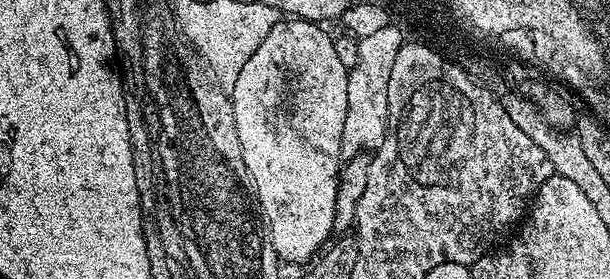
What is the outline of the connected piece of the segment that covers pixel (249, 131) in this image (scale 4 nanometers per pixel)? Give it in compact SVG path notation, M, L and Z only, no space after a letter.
M290 16L279 20L272 32L264 36L260 48L248 56L248 64L240 68L240 76L236 76L229 91L230 106L234 109L232 125L240 140L245 177L253 193L254 190L258 193L269 249L283 263L309 263L327 245L326 237L335 233L338 172L344 161L344 116L348 112L348 67L340 64L334 38L326 35L322 28L319 23L309 22L306 18Z

